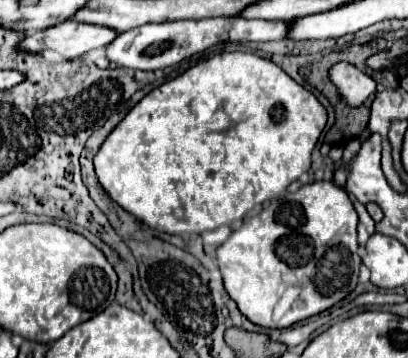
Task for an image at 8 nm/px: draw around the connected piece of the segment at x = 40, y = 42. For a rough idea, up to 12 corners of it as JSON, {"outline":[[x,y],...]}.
{"outline":[[65,21],[29,33],[21,47],[65,59],[103,49],[119,33]]}

